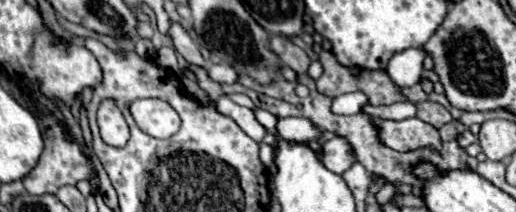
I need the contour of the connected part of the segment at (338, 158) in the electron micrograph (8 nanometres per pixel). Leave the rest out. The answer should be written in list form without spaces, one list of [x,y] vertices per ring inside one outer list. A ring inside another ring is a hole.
[[[334,137],[322,145],[322,163],[332,173],[342,175],[344,171],[348,171],[354,165],[354,161],[356,161],[356,153],[354,153],[352,145],[348,143],[348,139]]]

